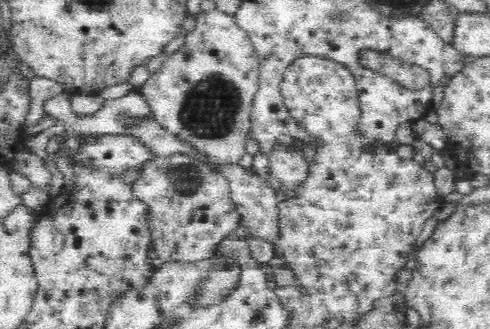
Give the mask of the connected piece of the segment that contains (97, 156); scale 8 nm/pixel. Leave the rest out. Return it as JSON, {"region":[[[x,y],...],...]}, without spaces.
{"region":[[[98,136],[86,138],[80,146],[80,152],[74,156],[75,162],[84,162],[109,172],[137,170],[156,157],[136,136]]]}

